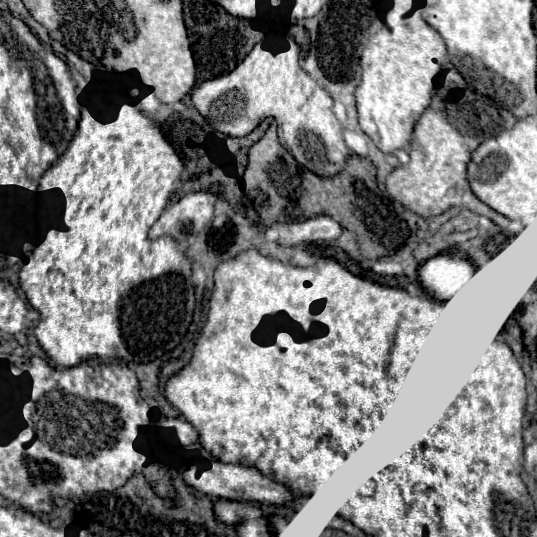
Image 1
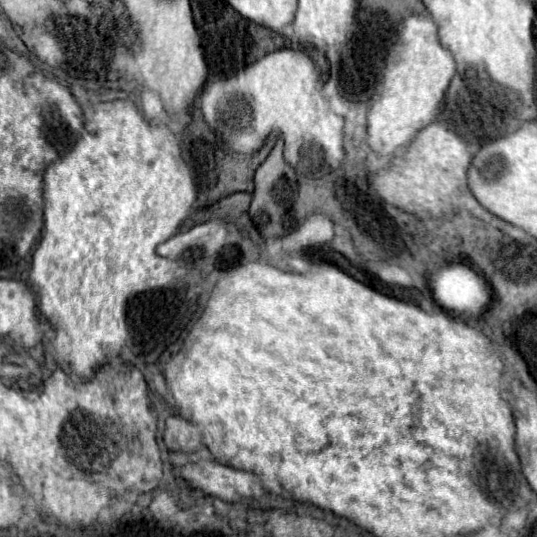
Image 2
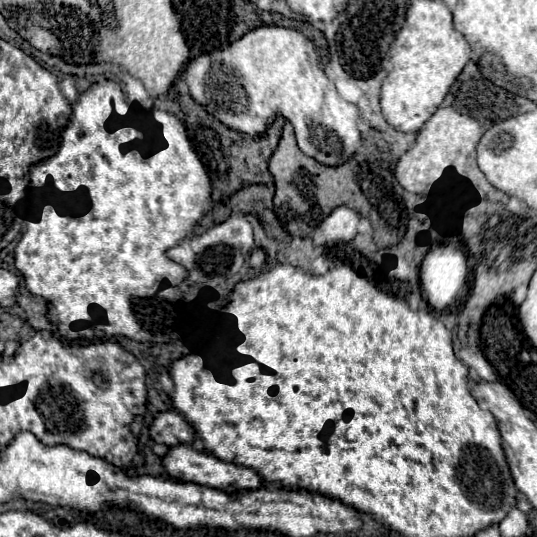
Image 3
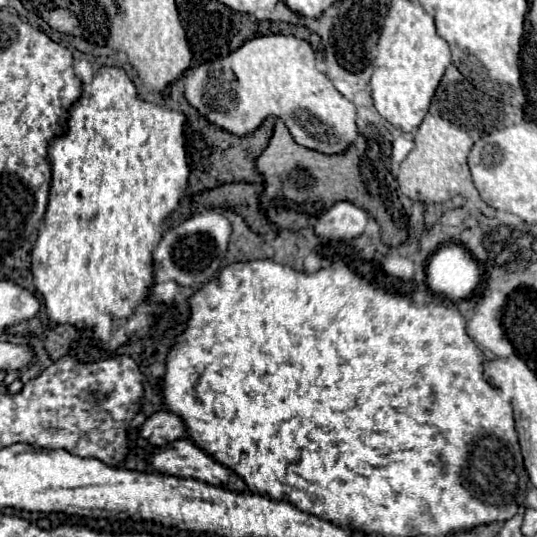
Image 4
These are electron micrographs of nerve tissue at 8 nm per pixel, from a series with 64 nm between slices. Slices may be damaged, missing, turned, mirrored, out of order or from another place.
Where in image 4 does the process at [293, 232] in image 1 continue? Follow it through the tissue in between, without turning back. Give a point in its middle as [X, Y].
[343, 220]

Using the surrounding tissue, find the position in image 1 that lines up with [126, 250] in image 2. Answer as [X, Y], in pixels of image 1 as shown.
[118, 241]

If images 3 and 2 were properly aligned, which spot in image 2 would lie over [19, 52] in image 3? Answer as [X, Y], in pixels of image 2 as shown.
[26, 59]

